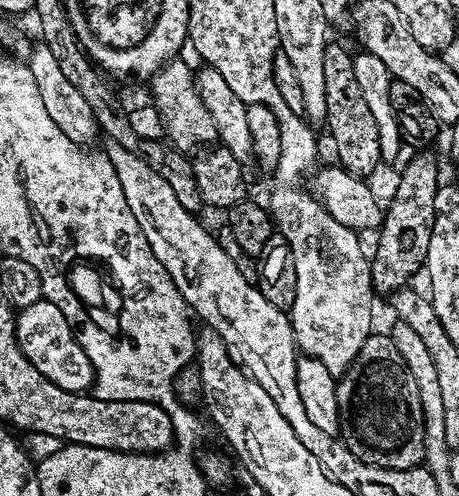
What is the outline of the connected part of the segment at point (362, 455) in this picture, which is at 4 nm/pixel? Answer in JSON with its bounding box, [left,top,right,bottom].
[336,332,425,470]

